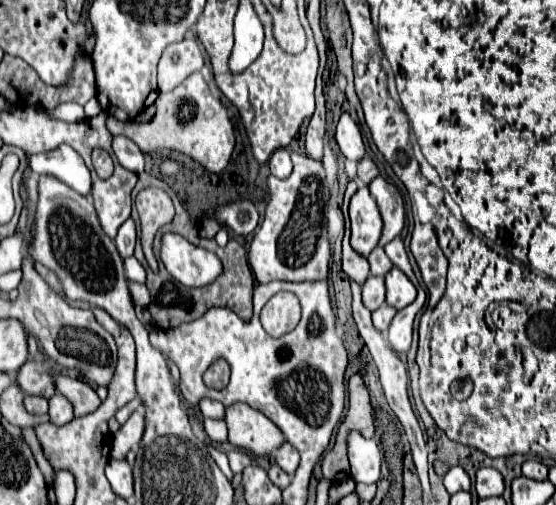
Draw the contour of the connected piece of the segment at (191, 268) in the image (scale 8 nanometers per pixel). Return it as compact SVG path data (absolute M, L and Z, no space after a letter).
M163 233L161 261L171 277L187 287L209 285L223 273L223 265L215 253L189 243L177 233Z

